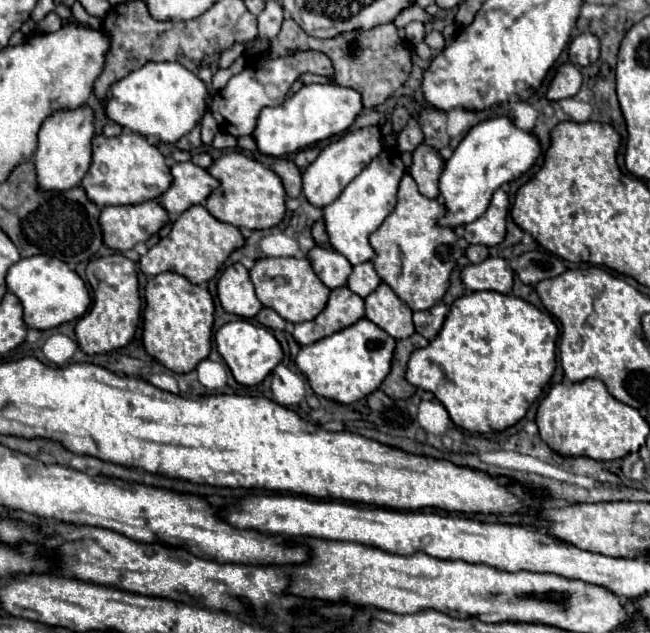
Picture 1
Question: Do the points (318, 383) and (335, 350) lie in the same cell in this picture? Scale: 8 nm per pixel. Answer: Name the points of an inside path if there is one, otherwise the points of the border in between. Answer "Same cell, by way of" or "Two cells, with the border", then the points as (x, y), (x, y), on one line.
Same cell, by way of (327, 365)

